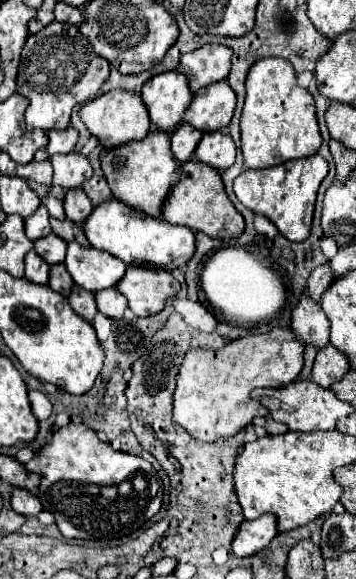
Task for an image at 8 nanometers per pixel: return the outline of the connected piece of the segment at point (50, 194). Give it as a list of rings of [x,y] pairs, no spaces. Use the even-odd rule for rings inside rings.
[[[28,181],[30,189],[34,189],[42,201],[42,205],[46,205],[46,209],[50,211],[52,217],[56,219],[66,219],[64,215],[64,207],[62,207],[62,201],[64,201],[64,189],[56,187],[56,185],[50,185],[50,187],[44,187],[36,181]]]

